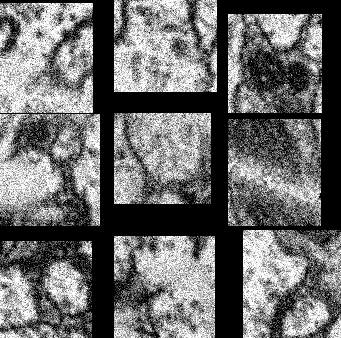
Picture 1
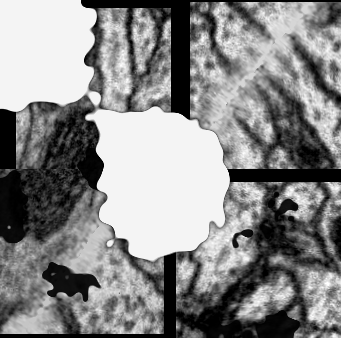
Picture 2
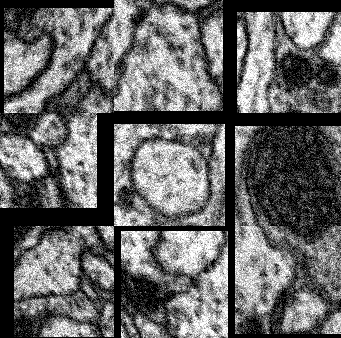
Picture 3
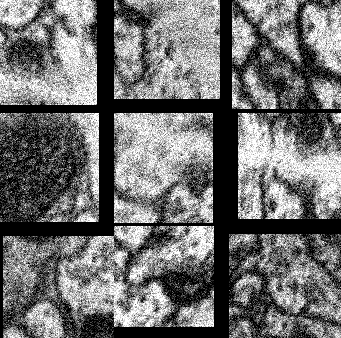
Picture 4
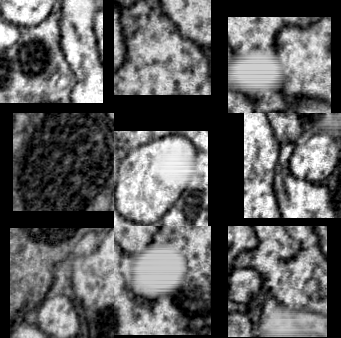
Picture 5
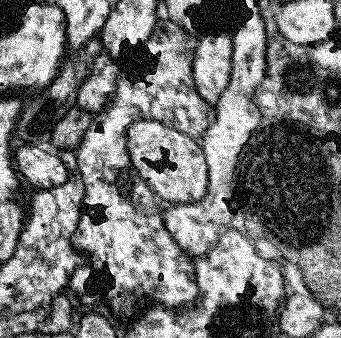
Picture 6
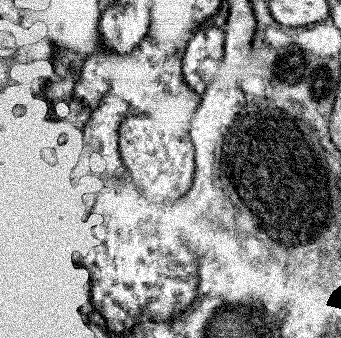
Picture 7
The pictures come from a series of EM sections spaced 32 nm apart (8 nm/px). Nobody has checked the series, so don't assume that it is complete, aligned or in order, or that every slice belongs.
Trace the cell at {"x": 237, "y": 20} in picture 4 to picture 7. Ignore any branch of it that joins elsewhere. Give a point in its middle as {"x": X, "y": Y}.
{"x": 122, "y": 27}

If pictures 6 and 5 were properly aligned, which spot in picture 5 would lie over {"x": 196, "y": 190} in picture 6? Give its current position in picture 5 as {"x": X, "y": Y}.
{"x": 126, "y": 205}

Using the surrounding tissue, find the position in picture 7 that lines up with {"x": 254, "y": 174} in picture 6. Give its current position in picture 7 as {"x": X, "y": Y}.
{"x": 243, "y": 160}

